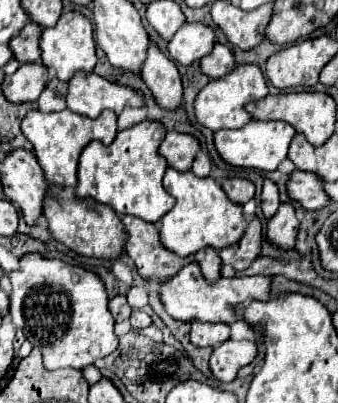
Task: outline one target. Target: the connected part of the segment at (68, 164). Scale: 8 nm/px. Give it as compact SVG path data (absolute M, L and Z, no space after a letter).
M69 109L57 111L57 113L43 113L43 111L29 111L21 123L23 135L33 143L35 157L45 173L45 179L49 185L57 187L75 187L75 185L59 185L67 181L77 183L77 163L79 155L91 141L101 141L109 145L115 139L117 133L117 115L113 111L103 111L97 119L89 119L85 115L77 115Z

